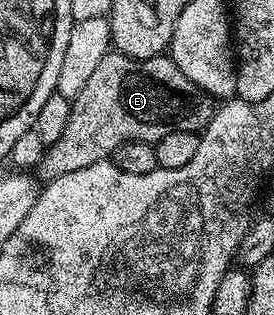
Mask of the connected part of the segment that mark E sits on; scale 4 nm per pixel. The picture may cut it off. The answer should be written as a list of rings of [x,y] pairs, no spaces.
[[[111,50],[104,62],[96,66],[92,78],[88,78],[88,82],[85,83],[84,90],[80,90],[80,94],[71,103],[68,126],[64,126],[64,134],[60,134],[60,138],[56,138],[56,142],[47,147],[42,156],[40,172],[46,175],[47,181],[52,181],[64,174],[84,170],[84,166],[92,166],[101,160],[110,160],[114,151],[124,146],[124,142],[139,140],[145,144],[155,145],[160,138],[173,132],[201,133],[214,117],[215,111],[215,97],[208,96],[197,88],[169,55],[137,60],[117,50]]]

